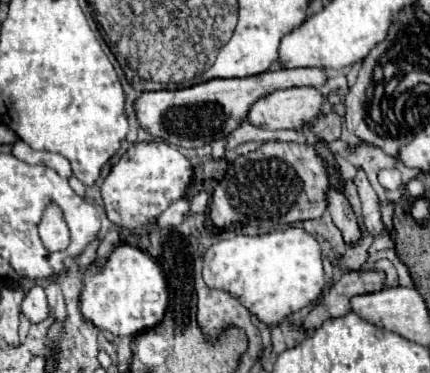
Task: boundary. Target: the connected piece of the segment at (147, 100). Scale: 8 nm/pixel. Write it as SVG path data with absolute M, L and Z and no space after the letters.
M277 69L243 79L211 79L177 91L145 91L135 101L135 111L139 125L155 139L165 139L165 143L179 147L203 147L229 135L235 127L245 123L249 105L253 105L257 97L289 87L321 89L325 81L327 75L323 69Z

